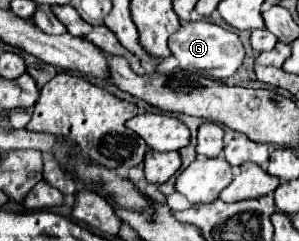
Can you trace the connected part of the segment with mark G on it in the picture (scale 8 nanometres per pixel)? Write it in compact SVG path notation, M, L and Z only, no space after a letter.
M206 20L184 24L176 34L172 34L172 38L168 40L168 46L170 46L172 56L178 58L182 70L200 72L200 74L216 78L216 80L230 78L244 62L244 46L242 46L238 34L226 30L218 24L206 22Z

